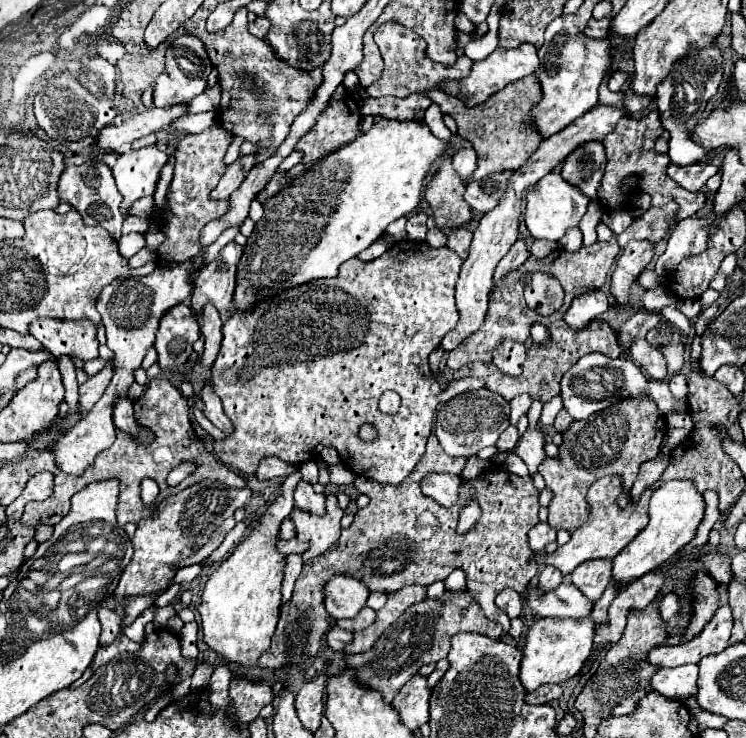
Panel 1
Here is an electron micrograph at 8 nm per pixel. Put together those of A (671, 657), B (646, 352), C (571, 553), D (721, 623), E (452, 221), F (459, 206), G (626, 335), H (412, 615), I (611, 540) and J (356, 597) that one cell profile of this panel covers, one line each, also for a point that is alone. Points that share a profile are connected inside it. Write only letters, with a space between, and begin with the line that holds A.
A D
B
C I
E F
G
H
J

